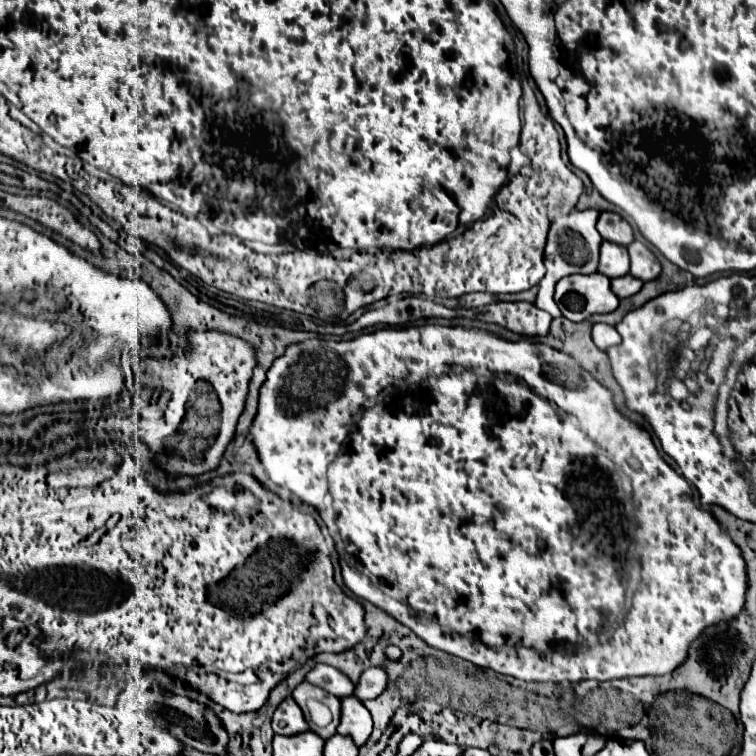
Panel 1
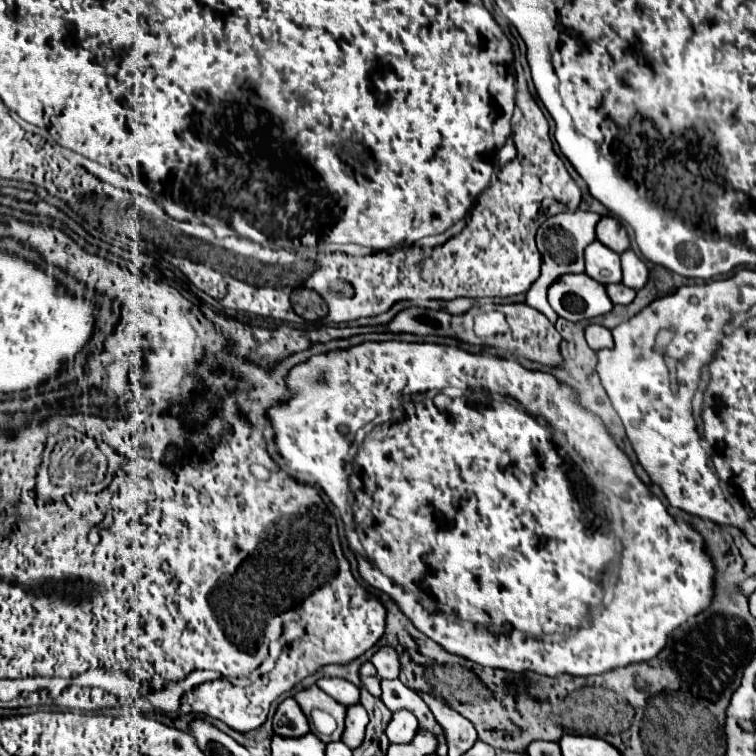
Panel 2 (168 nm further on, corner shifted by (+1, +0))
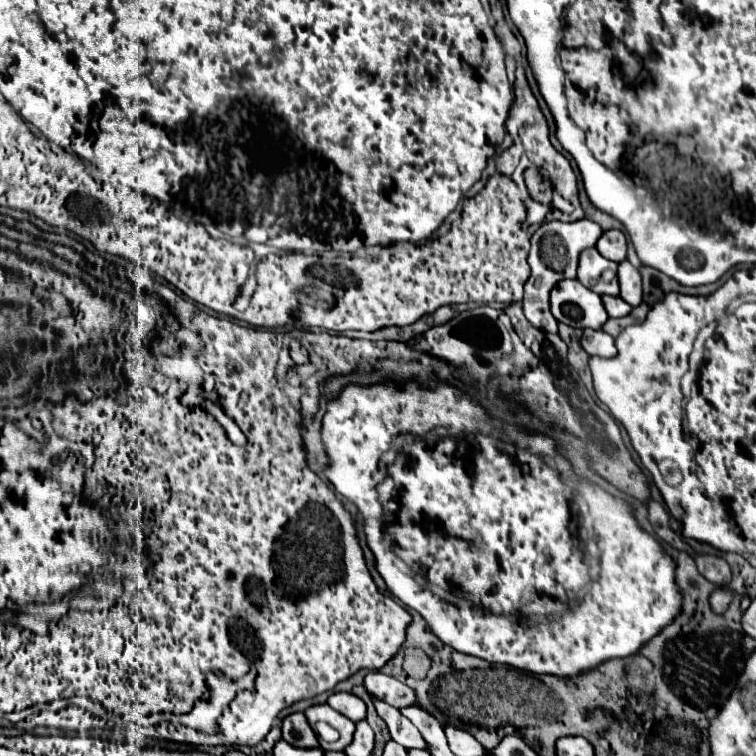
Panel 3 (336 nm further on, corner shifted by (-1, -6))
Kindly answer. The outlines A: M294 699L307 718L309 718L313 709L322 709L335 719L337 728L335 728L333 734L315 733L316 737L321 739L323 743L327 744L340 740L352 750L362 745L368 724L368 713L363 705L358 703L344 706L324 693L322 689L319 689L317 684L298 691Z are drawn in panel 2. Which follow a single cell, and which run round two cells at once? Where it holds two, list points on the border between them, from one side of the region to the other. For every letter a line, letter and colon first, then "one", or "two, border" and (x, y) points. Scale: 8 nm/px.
A: two, border (346, 706), (343, 723), (340, 740)

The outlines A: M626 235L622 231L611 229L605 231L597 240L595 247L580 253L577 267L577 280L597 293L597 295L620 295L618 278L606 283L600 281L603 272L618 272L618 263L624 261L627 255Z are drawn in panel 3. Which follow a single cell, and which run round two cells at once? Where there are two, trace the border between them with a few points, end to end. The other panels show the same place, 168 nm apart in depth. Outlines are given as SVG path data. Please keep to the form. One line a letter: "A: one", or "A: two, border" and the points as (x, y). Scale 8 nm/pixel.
A: two, border (595, 246), (603, 256), (617, 263)

